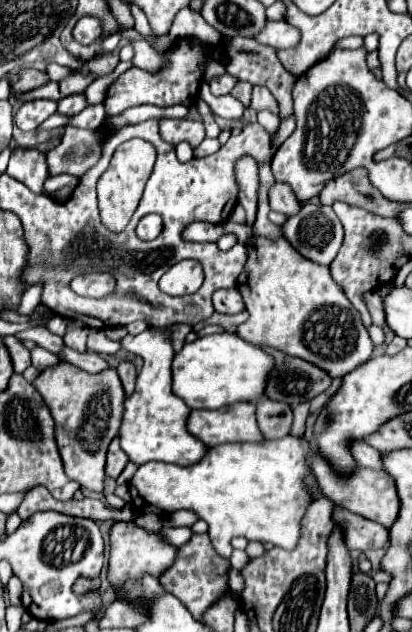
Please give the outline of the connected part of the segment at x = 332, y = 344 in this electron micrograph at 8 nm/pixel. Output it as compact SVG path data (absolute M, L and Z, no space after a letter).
M252 237L248 261L238 277L250 319L238 327L238 335L254 345L266 345L286 355L306 359L322 367L332 379L354 371L372 357L374 345L356 307L342 295L328 267L302 257L284 237L278 241Z

